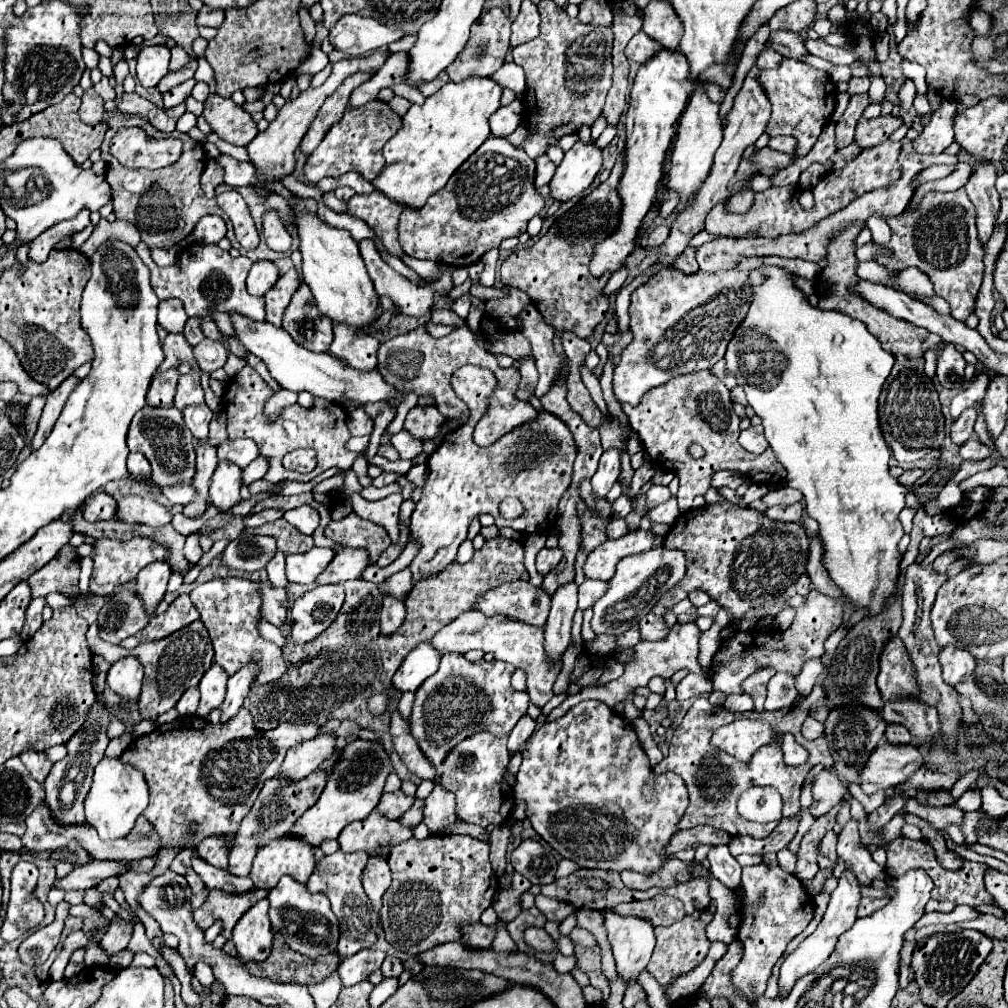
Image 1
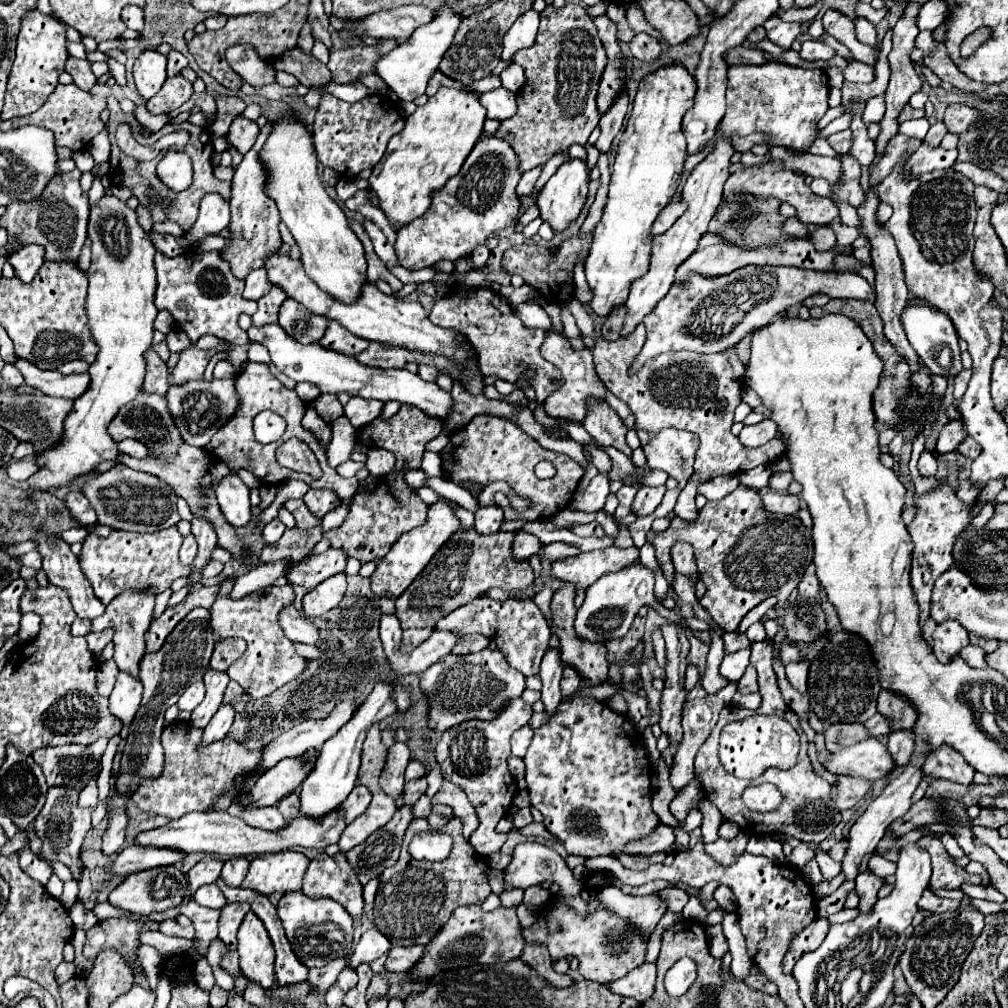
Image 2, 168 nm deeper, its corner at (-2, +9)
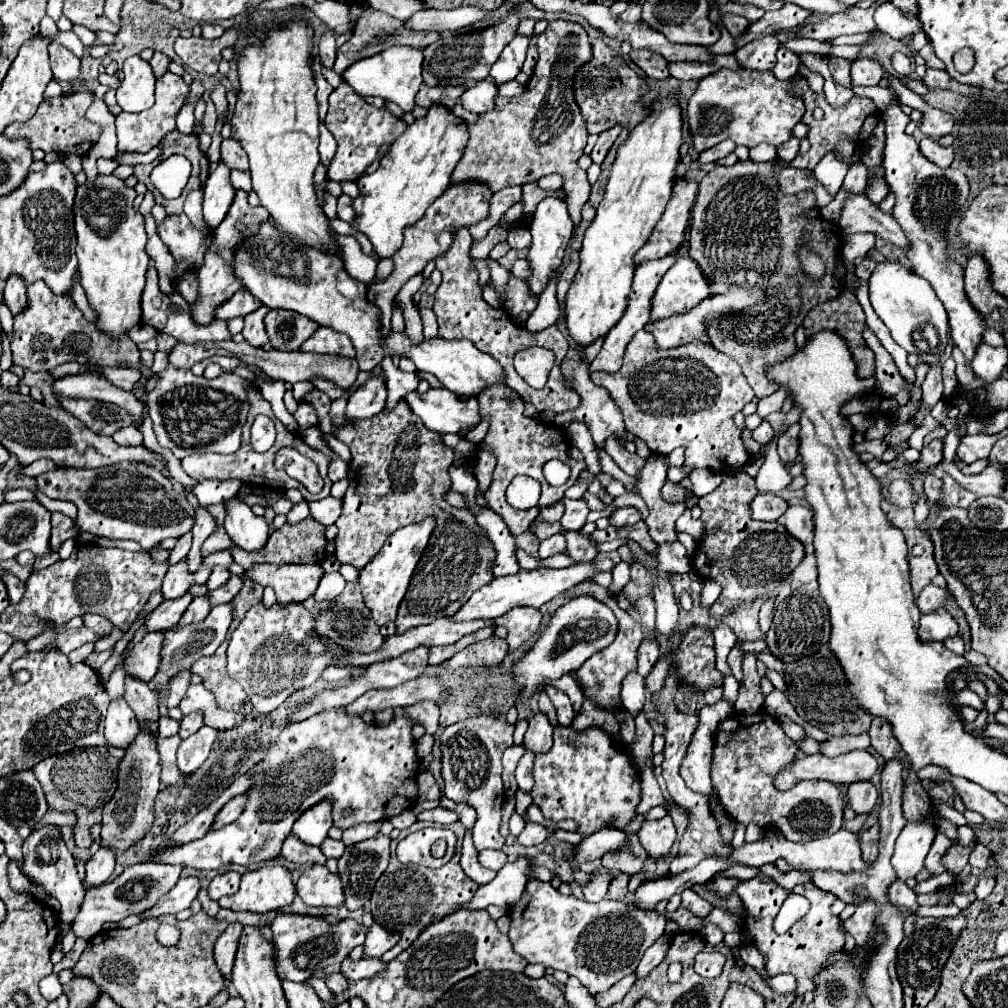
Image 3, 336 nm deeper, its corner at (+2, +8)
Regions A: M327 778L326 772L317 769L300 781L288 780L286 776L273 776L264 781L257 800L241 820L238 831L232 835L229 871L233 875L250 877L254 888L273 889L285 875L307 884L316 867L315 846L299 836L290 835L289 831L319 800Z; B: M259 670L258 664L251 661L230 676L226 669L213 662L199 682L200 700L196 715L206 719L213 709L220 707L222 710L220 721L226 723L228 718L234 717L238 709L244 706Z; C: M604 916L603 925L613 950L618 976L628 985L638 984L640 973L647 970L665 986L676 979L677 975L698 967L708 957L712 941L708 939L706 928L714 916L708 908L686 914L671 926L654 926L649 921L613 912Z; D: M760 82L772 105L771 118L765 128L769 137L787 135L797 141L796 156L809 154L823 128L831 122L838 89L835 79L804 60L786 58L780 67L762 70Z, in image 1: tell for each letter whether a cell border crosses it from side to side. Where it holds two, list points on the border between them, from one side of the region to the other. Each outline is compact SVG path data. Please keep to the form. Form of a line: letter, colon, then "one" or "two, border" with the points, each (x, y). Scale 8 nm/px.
A: two, border (288, 834), (270, 840), (256, 853), (248, 875)
B: two, border (230, 676), (227, 679), (224, 698), (220, 706)
C: two, border (654, 926), (655, 943), (646, 964), (646, 969)
D: one

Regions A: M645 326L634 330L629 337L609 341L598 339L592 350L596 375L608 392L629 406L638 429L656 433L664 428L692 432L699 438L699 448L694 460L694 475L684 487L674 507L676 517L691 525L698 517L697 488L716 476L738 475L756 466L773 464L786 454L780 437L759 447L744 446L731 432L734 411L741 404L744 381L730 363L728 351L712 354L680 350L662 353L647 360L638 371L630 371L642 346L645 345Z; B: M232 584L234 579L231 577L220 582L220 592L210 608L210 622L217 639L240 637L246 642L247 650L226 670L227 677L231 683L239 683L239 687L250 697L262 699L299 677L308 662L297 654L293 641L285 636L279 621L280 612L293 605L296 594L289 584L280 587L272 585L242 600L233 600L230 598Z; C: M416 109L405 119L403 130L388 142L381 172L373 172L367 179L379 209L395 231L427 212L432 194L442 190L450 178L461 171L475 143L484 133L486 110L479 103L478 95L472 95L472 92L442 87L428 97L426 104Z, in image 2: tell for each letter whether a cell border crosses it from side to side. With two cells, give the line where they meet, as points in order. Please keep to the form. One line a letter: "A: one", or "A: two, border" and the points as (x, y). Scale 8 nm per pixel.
A: one
B: one
C: one

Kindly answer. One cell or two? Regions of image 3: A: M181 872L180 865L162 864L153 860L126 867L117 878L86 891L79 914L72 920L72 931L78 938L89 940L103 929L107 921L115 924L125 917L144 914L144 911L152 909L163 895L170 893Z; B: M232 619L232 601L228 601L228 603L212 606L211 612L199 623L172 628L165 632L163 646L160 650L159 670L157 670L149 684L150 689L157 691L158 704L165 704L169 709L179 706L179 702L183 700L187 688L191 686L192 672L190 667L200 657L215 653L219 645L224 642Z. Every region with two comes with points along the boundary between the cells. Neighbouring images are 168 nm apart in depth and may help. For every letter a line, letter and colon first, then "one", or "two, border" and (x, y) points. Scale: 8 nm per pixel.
A: one
B: two, border (189, 668), (182, 669), (176, 673), (169, 680), (164, 690), (159, 689), (157, 691)

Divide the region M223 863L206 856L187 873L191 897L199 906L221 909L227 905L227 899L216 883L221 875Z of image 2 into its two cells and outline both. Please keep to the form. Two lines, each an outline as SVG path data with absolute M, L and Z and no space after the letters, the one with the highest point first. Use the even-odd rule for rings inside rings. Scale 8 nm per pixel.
M206 856L196 866L193 866L187 873L191 897L193 897L195 891L198 891L198 888L216 883L221 875L222 866L221 861L209 856Z
M217 883L198 888L198 891L195 891L192 899L195 900L199 906L214 909L221 909L223 905L228 904L227 899L225 899Z

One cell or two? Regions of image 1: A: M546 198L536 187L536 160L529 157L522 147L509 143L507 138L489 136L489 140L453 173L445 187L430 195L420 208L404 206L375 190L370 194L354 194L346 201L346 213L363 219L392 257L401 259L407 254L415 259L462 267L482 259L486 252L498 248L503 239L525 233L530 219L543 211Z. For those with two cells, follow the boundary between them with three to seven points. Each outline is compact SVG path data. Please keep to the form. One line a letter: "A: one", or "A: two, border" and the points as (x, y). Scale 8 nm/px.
A: two, border (404, 206), (398, 216), (396, 230), (398, 242), (405, 253)

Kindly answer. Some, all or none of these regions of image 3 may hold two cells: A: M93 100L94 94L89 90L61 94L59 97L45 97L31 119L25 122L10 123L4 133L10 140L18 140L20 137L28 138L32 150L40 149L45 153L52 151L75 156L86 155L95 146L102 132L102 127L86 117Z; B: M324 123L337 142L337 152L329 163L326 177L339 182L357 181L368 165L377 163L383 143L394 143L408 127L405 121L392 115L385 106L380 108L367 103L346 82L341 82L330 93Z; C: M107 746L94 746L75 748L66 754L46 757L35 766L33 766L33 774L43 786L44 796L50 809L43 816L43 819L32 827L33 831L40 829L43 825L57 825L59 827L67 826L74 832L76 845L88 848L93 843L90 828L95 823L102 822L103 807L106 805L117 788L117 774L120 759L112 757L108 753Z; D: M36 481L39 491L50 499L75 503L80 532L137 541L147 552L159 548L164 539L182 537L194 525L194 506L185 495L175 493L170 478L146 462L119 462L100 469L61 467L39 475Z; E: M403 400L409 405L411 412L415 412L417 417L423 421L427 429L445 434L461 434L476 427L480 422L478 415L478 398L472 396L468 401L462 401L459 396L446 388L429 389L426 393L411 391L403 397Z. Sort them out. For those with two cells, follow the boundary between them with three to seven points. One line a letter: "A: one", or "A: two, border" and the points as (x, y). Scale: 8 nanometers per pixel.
A: one
B: one
C: two, border (50, 808), (56, 811), (67, 811), (70, 809), (78, 818), (73, 828), (74, 831)
D: one
E: one

